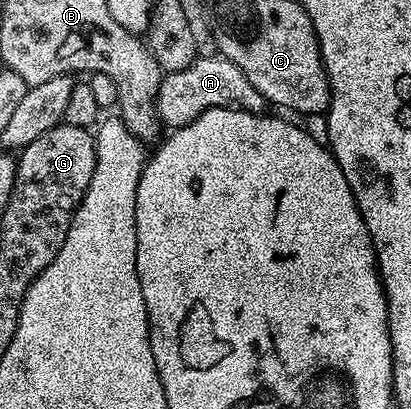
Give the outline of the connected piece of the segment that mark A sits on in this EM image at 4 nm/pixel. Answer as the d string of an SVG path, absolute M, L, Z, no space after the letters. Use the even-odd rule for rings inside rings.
M221 56L197 57L190 66L167 73L161 79L156 95L157 117L172 130L189 125L207 109L238 107L246 112L263 113L267 104L242 70Z

